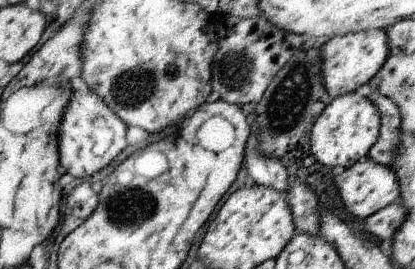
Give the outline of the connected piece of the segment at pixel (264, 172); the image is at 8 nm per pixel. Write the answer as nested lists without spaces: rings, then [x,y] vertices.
[[[247,142],[246,168],[256,186],[272,188],[286,192],[289,188],[289,177],[286,168],[278,160],[263,156]]]

